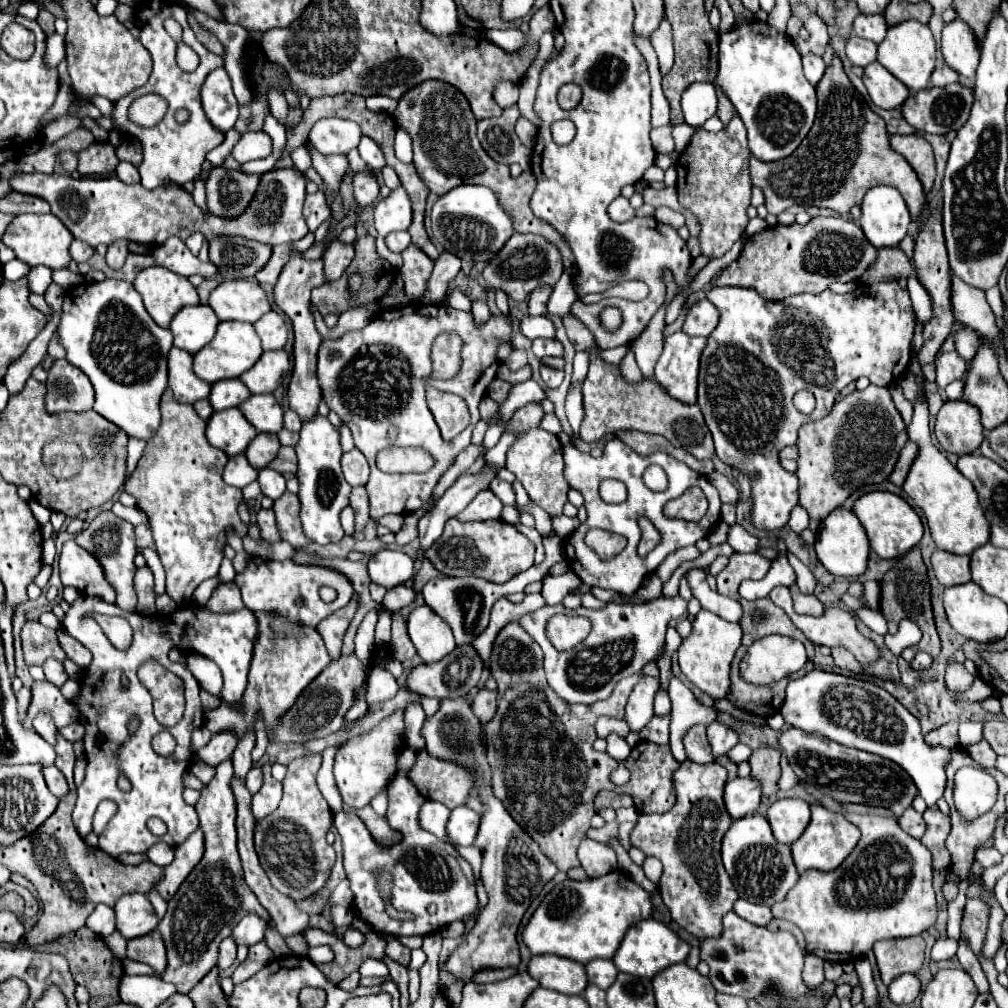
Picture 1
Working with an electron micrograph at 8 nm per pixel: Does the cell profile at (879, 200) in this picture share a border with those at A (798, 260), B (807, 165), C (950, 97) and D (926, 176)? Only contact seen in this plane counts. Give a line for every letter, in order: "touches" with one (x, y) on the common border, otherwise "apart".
A: touches (867, 238)
B: touches (897, 190)
C: apart
D: apart

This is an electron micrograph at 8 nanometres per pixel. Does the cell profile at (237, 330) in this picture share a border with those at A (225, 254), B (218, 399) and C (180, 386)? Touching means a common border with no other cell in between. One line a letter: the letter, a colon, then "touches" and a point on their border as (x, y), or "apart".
A: apart
B: touches (225, 379)
C: touches (196, 374)

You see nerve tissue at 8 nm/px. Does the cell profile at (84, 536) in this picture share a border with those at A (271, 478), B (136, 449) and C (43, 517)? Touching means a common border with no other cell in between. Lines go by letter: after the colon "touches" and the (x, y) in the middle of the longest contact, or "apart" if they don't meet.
A: apart
B: apart
C: apart

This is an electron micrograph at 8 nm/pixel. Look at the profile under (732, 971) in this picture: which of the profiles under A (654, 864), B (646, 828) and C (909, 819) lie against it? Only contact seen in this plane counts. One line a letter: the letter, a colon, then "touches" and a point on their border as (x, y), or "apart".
A: apart
B: touches (722, 928)
C: apart

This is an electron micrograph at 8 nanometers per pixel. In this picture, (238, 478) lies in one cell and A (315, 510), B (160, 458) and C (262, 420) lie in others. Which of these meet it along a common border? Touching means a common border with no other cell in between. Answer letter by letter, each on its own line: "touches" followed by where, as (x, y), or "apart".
A: apart
B: touches (225, 481)
C: apart

